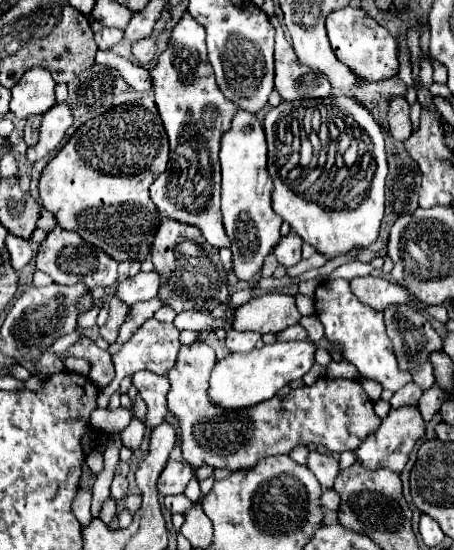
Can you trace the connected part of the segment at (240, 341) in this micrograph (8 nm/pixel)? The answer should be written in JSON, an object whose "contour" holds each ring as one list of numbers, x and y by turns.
{"contour":[[226,331,226,345,232,353,242,353,242,351,252,351,256,345,256,333,254,331]]}

